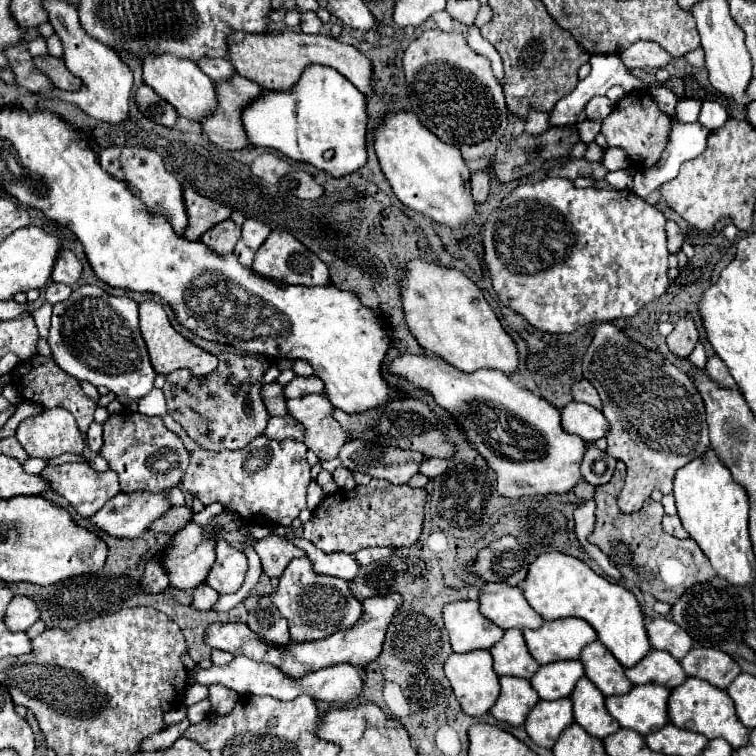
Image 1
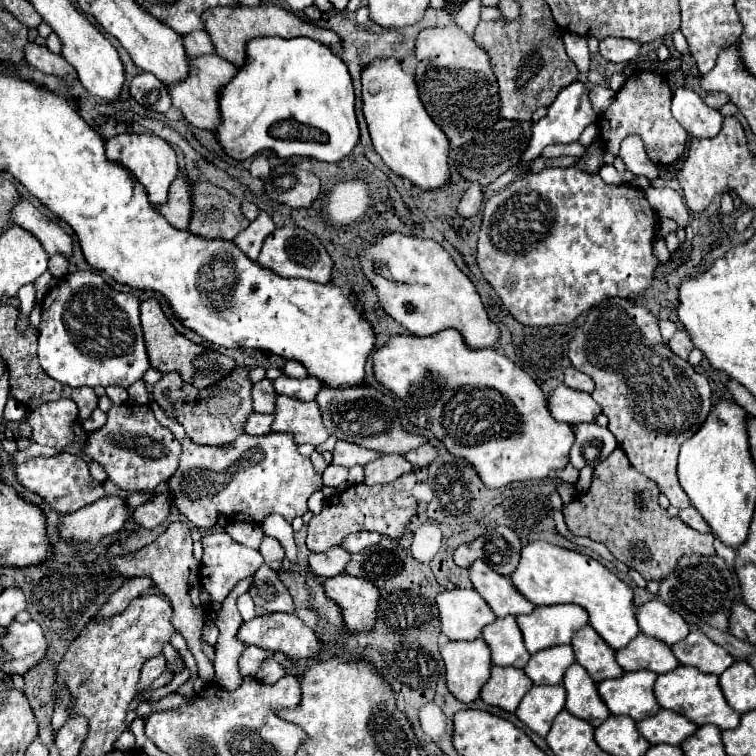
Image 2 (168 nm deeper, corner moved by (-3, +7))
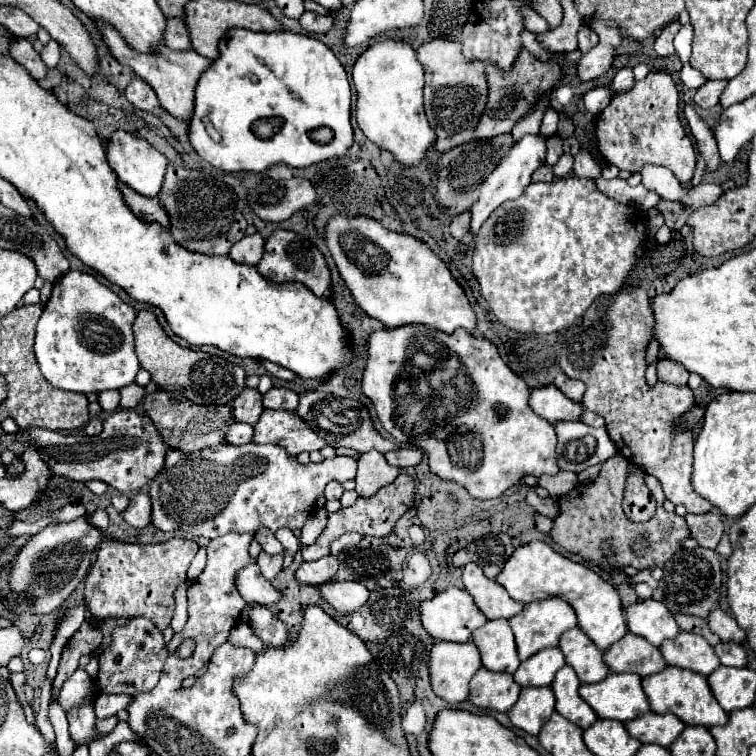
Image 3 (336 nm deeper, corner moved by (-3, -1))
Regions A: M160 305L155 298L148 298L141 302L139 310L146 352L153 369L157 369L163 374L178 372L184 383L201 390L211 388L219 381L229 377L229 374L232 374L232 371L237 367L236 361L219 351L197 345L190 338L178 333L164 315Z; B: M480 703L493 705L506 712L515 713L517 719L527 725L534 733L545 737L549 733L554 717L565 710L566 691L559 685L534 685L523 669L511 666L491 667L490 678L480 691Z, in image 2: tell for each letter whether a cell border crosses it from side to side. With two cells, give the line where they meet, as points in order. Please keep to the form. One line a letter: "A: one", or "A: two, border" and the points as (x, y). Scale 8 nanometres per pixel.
A: one
B: two, border (533, 684), (519, 700), (515, 712)

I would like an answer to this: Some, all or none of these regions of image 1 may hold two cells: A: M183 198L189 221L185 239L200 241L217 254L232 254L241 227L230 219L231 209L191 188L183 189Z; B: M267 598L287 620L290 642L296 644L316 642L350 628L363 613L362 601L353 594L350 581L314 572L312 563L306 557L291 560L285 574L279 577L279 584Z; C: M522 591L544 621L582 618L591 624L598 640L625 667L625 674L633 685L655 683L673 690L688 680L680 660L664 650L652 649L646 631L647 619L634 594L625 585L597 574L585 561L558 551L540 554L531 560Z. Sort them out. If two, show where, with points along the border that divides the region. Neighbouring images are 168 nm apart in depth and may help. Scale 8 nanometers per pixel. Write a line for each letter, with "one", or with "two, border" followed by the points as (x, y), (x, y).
A: two, border (229, 219), (224, 219), (213, 225), (200, 240)
B: one
C: two, border (651, 648), (635, 665), (626, 669)

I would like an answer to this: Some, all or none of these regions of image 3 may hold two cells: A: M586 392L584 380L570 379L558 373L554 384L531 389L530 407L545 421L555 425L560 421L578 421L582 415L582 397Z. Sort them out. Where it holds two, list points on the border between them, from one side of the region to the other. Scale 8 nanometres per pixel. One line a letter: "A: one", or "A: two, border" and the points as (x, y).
A: two, border (554, 384), (563, 394), (580, 403)

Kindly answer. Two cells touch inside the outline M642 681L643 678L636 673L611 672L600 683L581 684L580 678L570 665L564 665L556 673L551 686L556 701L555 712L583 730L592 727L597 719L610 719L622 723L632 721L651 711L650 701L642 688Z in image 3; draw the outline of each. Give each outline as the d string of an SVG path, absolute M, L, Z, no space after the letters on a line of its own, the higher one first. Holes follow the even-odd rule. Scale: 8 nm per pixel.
M564 665L556 673L551 689L554 691L556 701L555 712L585 730L592 727L599 717L582 699L580 687L581 681L576 672L570 668L570 665Z
M611 672L600 683L581 684L579 692L599 719L625 723L651 711L642 681L636 673Z

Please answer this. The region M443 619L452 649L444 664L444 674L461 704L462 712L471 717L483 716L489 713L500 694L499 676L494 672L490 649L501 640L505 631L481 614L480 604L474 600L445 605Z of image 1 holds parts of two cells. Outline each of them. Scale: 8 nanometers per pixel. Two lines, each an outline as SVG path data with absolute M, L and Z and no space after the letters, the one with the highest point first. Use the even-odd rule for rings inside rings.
M474 600L445 605L443 619L452 653L490 650L505 634L503 629L481 614L480 604Z
M474 650L474 652L452 653L444 664L444 674L451 684L454 695L462 712L471 717L480 717L489 713L500 694L499 676L494 672L490 650Z

